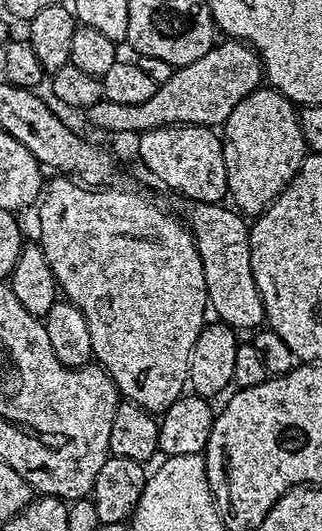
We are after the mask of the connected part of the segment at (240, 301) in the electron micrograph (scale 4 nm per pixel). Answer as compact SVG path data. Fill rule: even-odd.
M178 195L170 198L169 209L178 215L191 230L205 271L207 303L220 322L236 331L255 331L264 324L265 307L253 279L251 262L251 230L248 222L234 208L213 201L194 201Z

